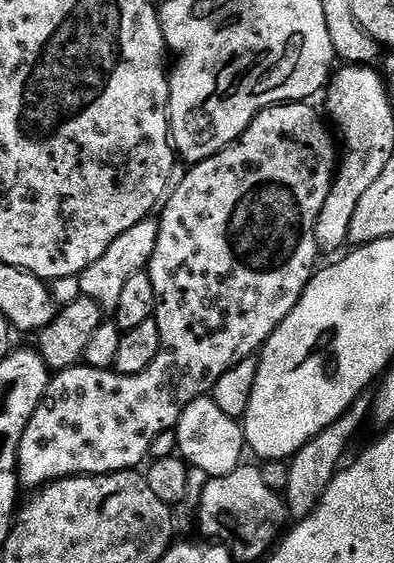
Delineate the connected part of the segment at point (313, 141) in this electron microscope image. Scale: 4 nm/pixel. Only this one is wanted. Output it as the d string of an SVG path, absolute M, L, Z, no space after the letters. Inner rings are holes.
M286 103L265 109L247 126L245 134L238 137L232 145L228 145L222 153L217 153L205 161L196 162L190 168L193 170L181 182L179 182L180 180L176 182L177 190L175 190L175 185L160 210L162 213L161 215L159 213L158 242L155 243L154 255L147 268L157 296L156 312L159 314L161 327L161 353L153 360L151 367L130 377L104 369L93 369L84 363L75 365L72 369L60 370L50 380L49 390L45 392L45 398L39 403L31 423L27 423L27 427L23 431L23 439L19 443L17 480L24 488L26 485L29 491L36 491L48 485L50 481L62 481L64 477L86 475L101 477L104 473L124 473L136 470L137 464L149 457L149 448L153 440L160 433L176 430L181 412L195 399L212 394L218 379L243 359L254 356L268 341L269 336L276 331L279 323L283 323L283 319L287 319L287 315L291 315L291 311L299 303L303 291L308 287L309 280L312 279L318 268L319 250L315 239L315 227L319 219L319 211L323 211L323 203L327 199L329 188L333 186L335 162L338 160L337 153L333 150L333 141L329 138L330 126L328 124L325 126L321 122L320 115L311 106L312 104L309 103Z

